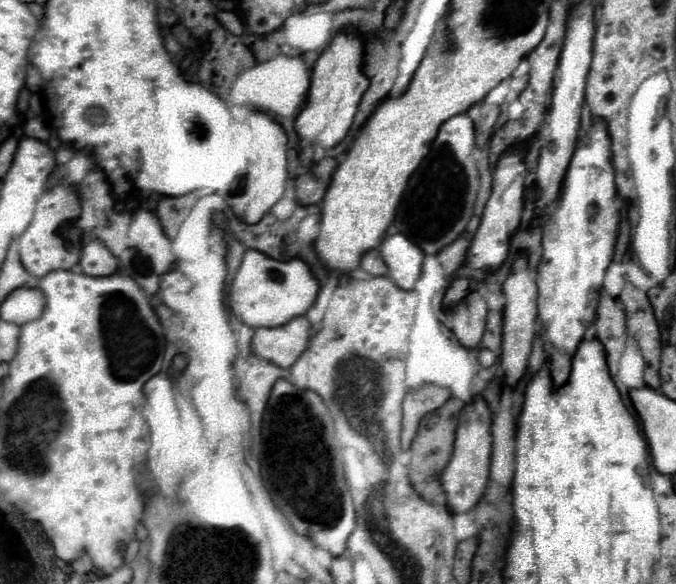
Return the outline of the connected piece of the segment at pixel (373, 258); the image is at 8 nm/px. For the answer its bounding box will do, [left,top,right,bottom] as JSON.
[360,250,388,276]

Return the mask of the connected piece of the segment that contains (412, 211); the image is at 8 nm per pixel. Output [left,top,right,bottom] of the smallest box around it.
[394,112,478,254]

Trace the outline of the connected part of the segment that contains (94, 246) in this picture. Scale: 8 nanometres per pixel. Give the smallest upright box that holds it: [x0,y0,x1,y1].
[80,240,118,276]

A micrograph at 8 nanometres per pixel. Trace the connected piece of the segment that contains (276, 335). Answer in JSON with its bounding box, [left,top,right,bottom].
[252,316,310,368]

